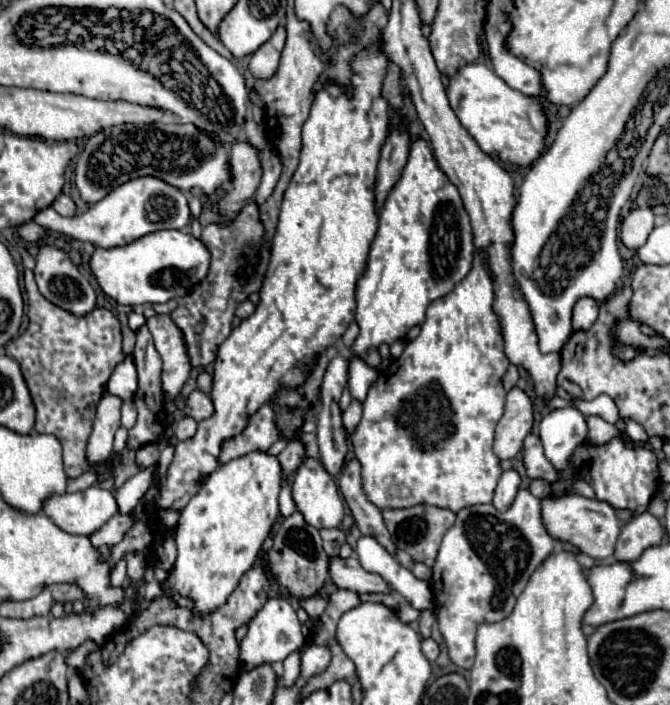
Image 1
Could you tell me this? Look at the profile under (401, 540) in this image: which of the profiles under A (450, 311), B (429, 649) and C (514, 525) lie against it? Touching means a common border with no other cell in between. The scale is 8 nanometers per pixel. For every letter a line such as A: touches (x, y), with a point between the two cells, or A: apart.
A: touches (421, 503)
B: apart
C: touches (441, 540)

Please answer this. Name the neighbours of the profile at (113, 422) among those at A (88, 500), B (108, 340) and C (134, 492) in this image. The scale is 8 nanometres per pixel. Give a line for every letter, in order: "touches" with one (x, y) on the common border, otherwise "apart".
A: apart
B: touches (89, 436)
C: apart

